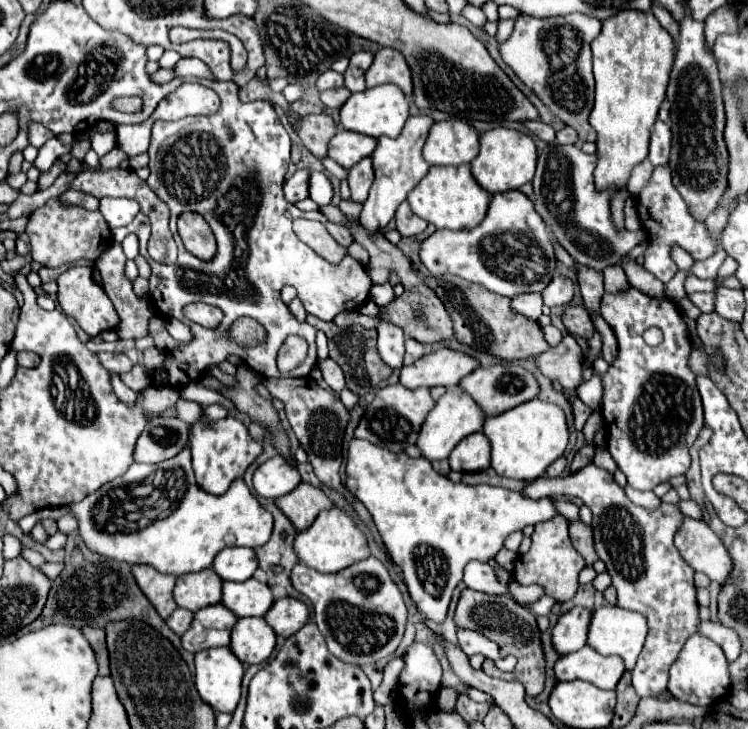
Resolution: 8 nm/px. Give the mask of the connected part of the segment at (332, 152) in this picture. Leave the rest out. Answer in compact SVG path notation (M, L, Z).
M338 131L328 145L328 157L332 157L344 169L354 167L364 157L370 157L378 145L378 139L366 137L354 131Z

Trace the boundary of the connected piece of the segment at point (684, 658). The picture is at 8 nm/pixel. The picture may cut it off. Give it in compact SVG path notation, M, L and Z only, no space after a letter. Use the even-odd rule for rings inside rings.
M704 635L690 637L690 641L686 641L682 653L670 667L667 688L676 699L686 701L690 705L700 705L700 707L712 705L718 699L726 697L732 687L730 687L730 675L728 675L728 661L722 649Z

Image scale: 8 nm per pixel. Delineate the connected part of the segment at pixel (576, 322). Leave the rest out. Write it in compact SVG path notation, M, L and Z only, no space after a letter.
M568 307L562 313L562 323L570 333L578 333L584 339L590 339L594 335L594 323L584 307Z

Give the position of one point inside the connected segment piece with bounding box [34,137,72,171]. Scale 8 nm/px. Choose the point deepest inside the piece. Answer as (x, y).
(51, 150)

